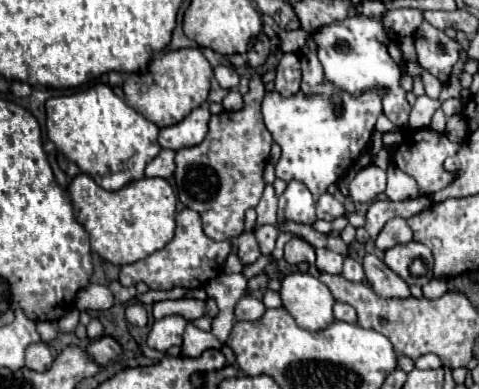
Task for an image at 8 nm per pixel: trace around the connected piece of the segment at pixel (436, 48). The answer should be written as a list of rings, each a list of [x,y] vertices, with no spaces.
[[[423,21],[423,25],[415,31],[415,49],[417,59],[431,75],[435,75],[441,83],[449,81],[451,67],[459,59],[461,45],[455,39],[449,39],[441,29],[435,29],[431,23]]]

